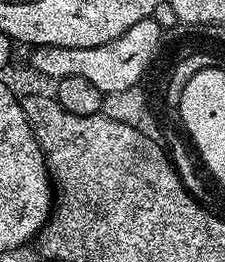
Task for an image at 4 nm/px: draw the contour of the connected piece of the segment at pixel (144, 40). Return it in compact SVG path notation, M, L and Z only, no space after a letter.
M154 19L134 23L130 31L118 35L118 39L110 39L110 43L102 43L102 47L50 47L42 45L31 50L32 65L44 77L52 77L53 82L64 77L78 75L78 79L86 79L98 87L103 94L123 91L134 87L145 80L144 72L153 68L152 60L160 49L162 30Z

